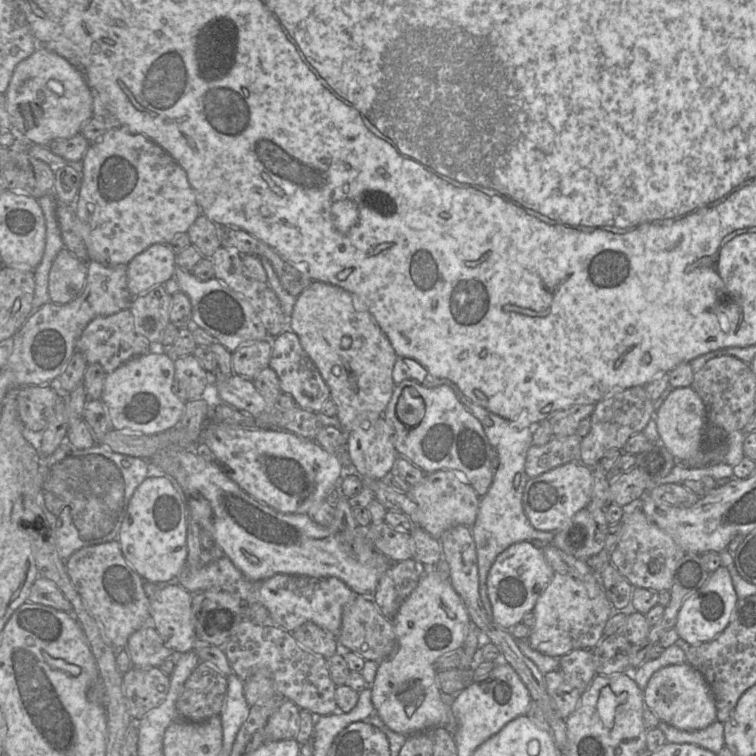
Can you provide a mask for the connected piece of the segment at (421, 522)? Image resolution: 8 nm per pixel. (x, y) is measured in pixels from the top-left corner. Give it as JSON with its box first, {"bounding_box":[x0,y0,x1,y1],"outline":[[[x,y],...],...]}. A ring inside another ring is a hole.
{"bounding_box":[407,470,481,540],"outline":[[[451,470],[425,474],[417,484],[410,485],[407,494],[418,505],[417,524],[438,540],[446,530],[456,525],[473,527],[481,498],[459,473]]]}

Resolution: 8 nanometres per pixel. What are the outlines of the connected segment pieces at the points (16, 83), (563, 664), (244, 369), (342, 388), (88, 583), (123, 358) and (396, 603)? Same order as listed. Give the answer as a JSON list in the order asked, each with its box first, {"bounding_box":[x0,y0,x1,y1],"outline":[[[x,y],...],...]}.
[{"bounding_box":[4,46,94,146],"outline":[[[38,46],[15,67],[4,95],[13,128],[32,143],[43,146],[56,139],[73,137],[94,117],[92,90],[84,75],[67,59],[44,46]]]},{"bounding_box":[559,650,596,691],"outline":[[[573,650],[561,656],[559,660],[559,670],[570,676],[570,684],[585,691],[596,675],[592,650]]]},{"bounding_box":[232,339,272,379],"outline":[[[270,339],[240,346],[232,354],[232,368],[237,375],[253,379],[269,366],[272,354]]]},{"bounding_box":[289,281,397,436],"outline":[[[313,281],[296,300],[290,318],[289,330],[299,337],[301,346],[318,368],[322,378],[330,389],[331,399],[337,405],[337,417],[341,430],[347,436],[352,428],[352,422],[362,412],[383,413],[386,409],[395,387],[392,370],[397,354],[390,340],[378,325],[365,304],[356,301],[347,290],[324,283]]]},{"bounding_box":[65,540,151,649],"outline":[[[117,540],[77,550],[65,561],[65,568],[92,618],[103,624],[111,647],[126,649],[130,635],[151,623],[143,579],[125,560]]]},{"bounding_box":[76,308,150,373],"outline":[[[127,308],[92,319],[78,338],[76,351],[83,354],[88,364],[99,363],[106,373],[110,373],[129,359],[150,353],[150,342],[136,332],[132,313]]]},{"bounding_box":[374,559,425,620],"outline":[[[414,559],[403,560],[400,562],[393,563],[390,568],[382,575],[376,591],[374,592],[374,601],[375,605],[377,606],[378,610],[381,614],[389,620],[392,620],[396,615],[399,607],[405,601],[405,599],[410,595],[410,593],[414,590],[417,586],[420,578],[425,573],[425,565],[419,561]]]}]

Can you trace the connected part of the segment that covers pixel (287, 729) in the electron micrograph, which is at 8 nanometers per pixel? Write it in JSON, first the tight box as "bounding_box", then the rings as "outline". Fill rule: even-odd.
{"bounding_box":[264,700,300,742],"outline":[[[283,700],[268,719],[264,729],[264,742],[295,739],[299,732],[300,711],[291,700]]]}

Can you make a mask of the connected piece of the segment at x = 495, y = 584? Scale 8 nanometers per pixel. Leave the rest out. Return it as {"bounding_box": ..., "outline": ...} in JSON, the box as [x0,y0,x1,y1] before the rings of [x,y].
{"bounding_box":[487,541,554,629],"outline":[[[529,541],[510,545],[496,557],[487,578],[492,620],[504,629],[521,622],[524,614],[533,610],[538,597],[548,586],[553,575],[554,570],[546,561],[540,547]]]}

